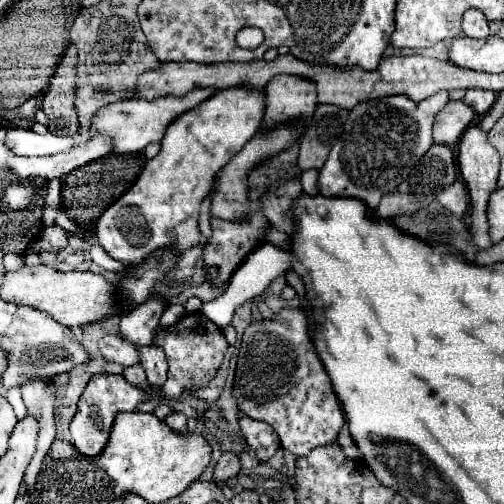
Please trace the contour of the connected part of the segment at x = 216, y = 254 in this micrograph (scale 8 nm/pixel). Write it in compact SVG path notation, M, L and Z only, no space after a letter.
M256 207L256 215L250 217L248 223L232 223L232 221L212 217L210 225L212 225L212 237L204 245L204 271L210 271L212 267L218 269L216 277L208 279L212 285L218 287L218 285L224 285L232 277L232 273L246 259L246 255L250 255L250 251L256 249L256 245L264 243L264 231L268 227L268 219L260 211L260 207Z

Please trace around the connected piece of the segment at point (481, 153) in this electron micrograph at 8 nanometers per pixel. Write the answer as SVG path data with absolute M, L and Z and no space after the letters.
M478 125L468 127L468 131L464 131L464 135L458 143L458 169L460 169L464 185L468 187L468 195L470 195L470 203L472 203L472 225L470 225L472 243L478 249L488 249L492 245L492 241L490 241L490 235L488 235L486 205L488 205L490 193L496 189L496 183L498 183L500 155L496 151L496 147L492 147L488 143L488 133L484 133Z

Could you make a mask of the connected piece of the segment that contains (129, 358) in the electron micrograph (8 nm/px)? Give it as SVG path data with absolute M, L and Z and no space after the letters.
M106 335L100 343L100 353L108 359L108 361L114 361L122 367L130 367L130 365L138 365L140 363L140 353L138 349L130 343L130 341L124 341L120 337L112 337L112 335Z

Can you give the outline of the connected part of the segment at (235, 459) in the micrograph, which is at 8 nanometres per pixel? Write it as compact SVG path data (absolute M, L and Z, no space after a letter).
M224 453L222 459L218 461L216 469L214 469L214 477L216 477L216 481L224 481L224 479L236 475L236 473L240 471L240 467L242 467L242 465L240 465L240 457L238 457L238 455L234 455L234 453Z

